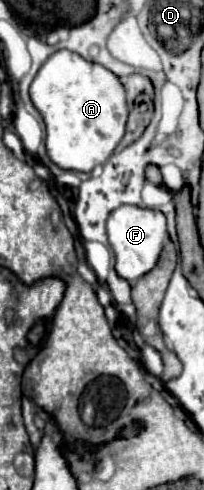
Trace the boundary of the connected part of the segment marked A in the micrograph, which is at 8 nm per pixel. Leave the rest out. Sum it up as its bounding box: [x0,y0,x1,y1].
[30,49,128,173]

